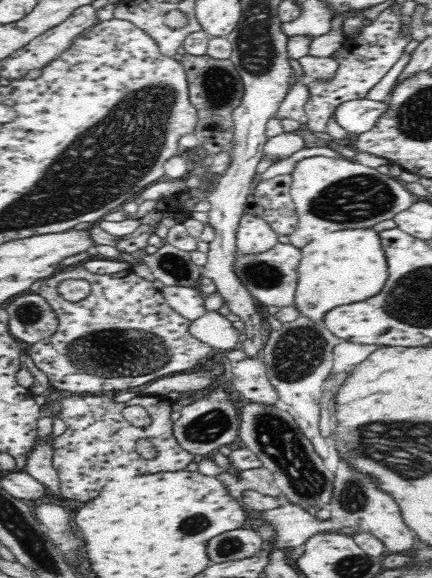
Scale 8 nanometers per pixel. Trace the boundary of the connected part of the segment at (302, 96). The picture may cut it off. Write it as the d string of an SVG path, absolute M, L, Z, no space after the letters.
M289 57L289 64L296 73L297 82L291 88L291 90L283 98L279 106L279 110L271 116L271 118L277 118L279 120L284 118L290 118L299 122L300 126L306 128L308 123L307 113L305 113L305 103L309 100L309 89L307 89L307 80L303 73L303 67L299 63L299 59Z

